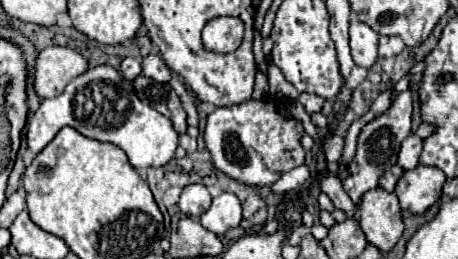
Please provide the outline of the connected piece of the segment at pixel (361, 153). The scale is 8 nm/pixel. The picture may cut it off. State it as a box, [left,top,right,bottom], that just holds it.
[343,90,413,204]

